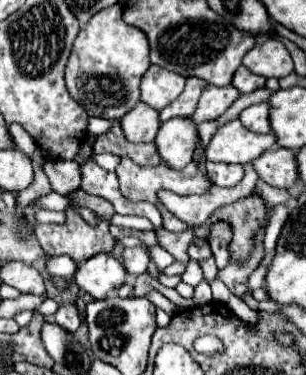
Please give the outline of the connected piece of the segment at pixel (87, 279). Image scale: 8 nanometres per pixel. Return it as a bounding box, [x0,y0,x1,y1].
[74,253,126,299]

